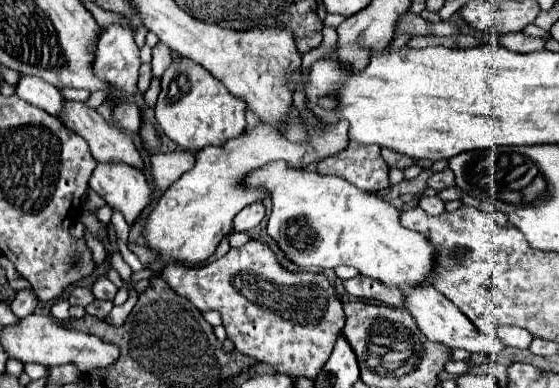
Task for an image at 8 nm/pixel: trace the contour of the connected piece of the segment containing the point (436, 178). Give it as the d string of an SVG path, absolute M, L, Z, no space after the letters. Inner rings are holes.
M447 168L447 170L443 170L443 172L433 174L427 184L429 184L429 188L433 188L435 192L439 192L439 190L443 190L443 188L455 186L455 178L453 178L453 172Z

